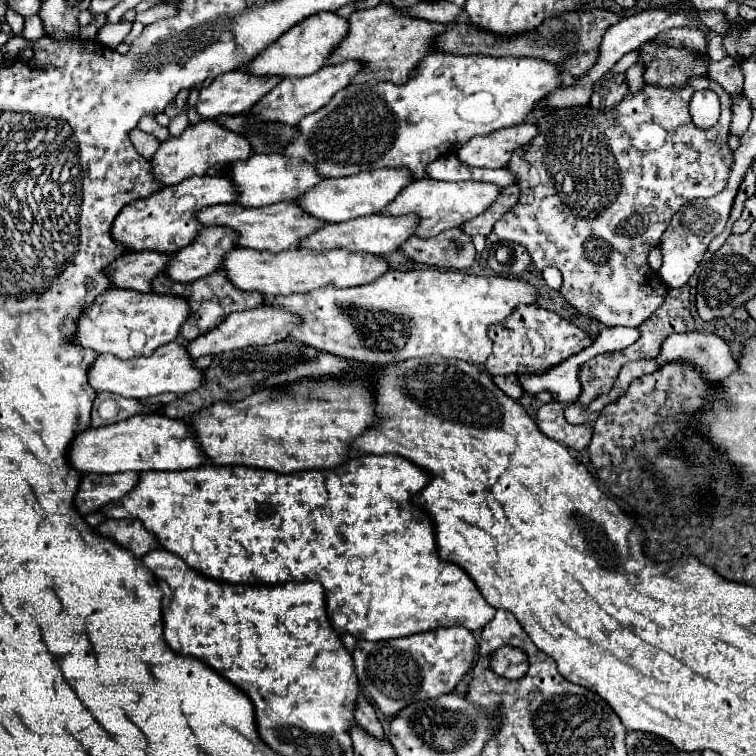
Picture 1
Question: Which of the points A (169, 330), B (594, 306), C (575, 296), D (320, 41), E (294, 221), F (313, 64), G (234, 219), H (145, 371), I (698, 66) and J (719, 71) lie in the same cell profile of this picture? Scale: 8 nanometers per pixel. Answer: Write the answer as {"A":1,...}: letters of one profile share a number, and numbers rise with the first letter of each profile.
{"A":1,"B":2,"C":2,"D":3,"E":4,"F":3,"G":4,"H":5,"I":6,"J":7}

